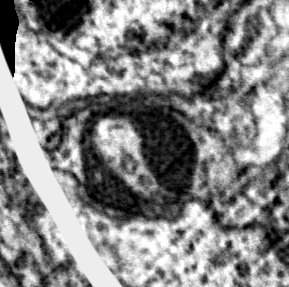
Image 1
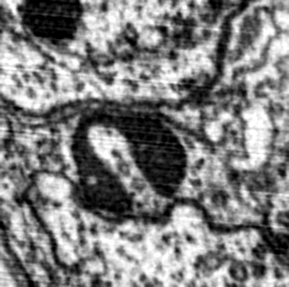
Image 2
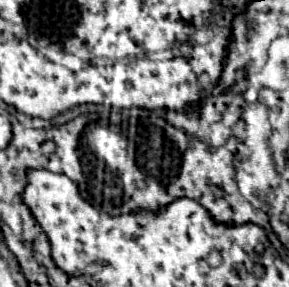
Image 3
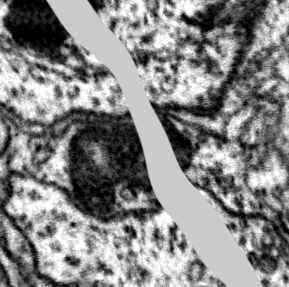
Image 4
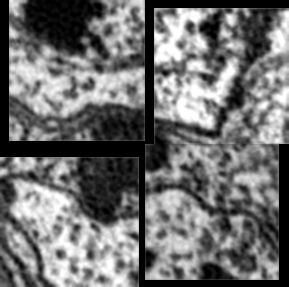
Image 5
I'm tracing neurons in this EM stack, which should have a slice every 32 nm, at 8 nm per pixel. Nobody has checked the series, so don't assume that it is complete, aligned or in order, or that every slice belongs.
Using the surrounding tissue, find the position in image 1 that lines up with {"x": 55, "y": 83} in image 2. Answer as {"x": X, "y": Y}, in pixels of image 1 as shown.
{"x": 65, "y": 78}

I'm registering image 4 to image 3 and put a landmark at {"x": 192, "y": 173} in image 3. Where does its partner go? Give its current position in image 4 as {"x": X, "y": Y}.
{"x": 203, "y": 165}

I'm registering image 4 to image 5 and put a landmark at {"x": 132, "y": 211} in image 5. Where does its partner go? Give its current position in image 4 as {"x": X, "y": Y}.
{"x": 126, "y": 206}

